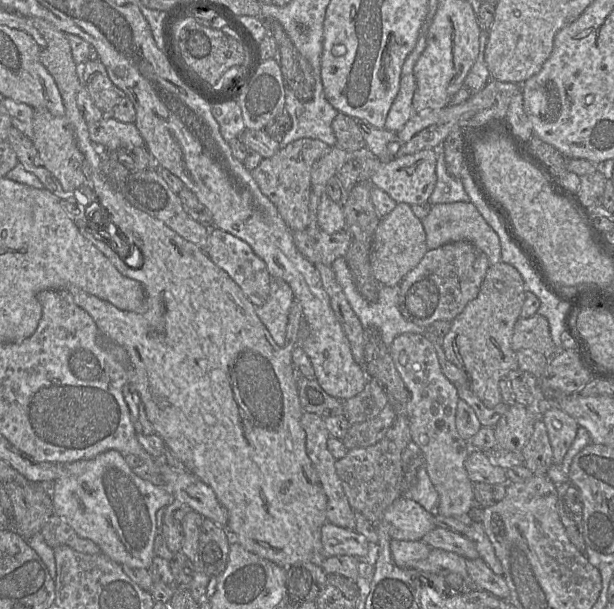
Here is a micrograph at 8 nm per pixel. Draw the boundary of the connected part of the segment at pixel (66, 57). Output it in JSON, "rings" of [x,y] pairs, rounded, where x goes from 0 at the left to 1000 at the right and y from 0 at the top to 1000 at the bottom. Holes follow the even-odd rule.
{"rings":[[[46,28],[54,43],[65,53],[75,66],[75,77],[65,84],[65,100],[78,118],[86,126],[93,144],[98,151],[101,167],[106,177],[103,190],[91,192],[81,187],[75,179],[60,177],[54,186],[54,238],[59,243],[67,271],[77,278],[98,300],[101,310],[107,315],[127,315],[130,323],[135,325],[135,315],[129,314],[135,309],[148,309],[156,320],[158,328],[148,333],[140,333],[142,355],[148,363],[147,348],[150,343],[160,343],[169,353],[176,381],[182,388],[181,406],[178,399],[164,396],[153,389],[153,381],[140,378],[142,366],[134,371],[124,369],[130,384],[153,402],[192,443],[192,447],[205,456],[226,463],[238,481],[239,496],[238,509],[235,512],[202,511],[187,504],[179,496],[160,489],[150,483],[135,478],[130,473],[112,473],[111,479],[119,488],[121,496],[137,507],[156,530],[164,550],[176,560],[181,560],[200,570],[210,581],[215,596],[215,626],[221,640],[230,649],[235,660],[238,677],[243,690],[246,691],[252,711],[264,718],[272,734],[303,764],[305,772],[322,782],[332,793],[342,798],[352,811],[358,828],[366,833],[371,842],[371,860],[368,870],[375,875],[378,888],[386,888],[401,903],[446,923],[461,931],[474,931],[479,926],[490,923],[523,923],[529,916],[523,916],[524,892],[523,892],[523,869],[524,864],[534,857],[533,854],[533,814],[524,801],[516,775],[511,770],[505,752],[500,749],[497,726],[498,713],[489,696],[489,688],[495,675],[487,660],[484,631],[479,621],[479,604],[476,596],[476,576],[485,567],[485,544],[489,539],[489,527],[492,519],[492,506],[480,489],[471,507],[469,530],[466,539],[466,560],[463,568],[454,568],[448,563],[432,534],[425,529],[417,517],[414,501],[397,484],[391,471],[373,455],[373,452],[350,435],[339,422],[332,409],[324,407],[311,397],[298,392],[275,373],[272,373],[261,361],[244,355],[243,351],[215,338],[169,291],[166,284],[166,251],[163,245],[155,240],[143,218],[142,202],[127,181],[124,171],[125,153],[130,146],[129,113],[121,103],[112,69],[107,56],[94,49],[81,36],[64,28]],[[184,406],[197,409],[191,412],[182,411]],[[215,420],[215,435],[228,433],[226,438],[212,438],[205,433],[202,425],[212,425]]]}

